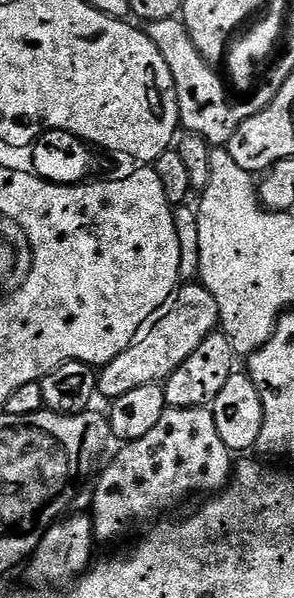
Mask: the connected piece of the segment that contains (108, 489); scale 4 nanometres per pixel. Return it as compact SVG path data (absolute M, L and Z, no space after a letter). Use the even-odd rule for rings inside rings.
M210 406L189 409L168 407L163 412L161 421L157 421L157 425L153 425L153 429L145 433L145 437L124 442L120 447L123 448L112 457L111 464L103 472L98 472L99 480L97 475L93 483L95 496L89 514L95 538L100 544L111 543L118 535L125 534L127 526L134 519L154 520L159 517L154 515L177 506L190 495L199 495L202 491L218 493L231 482L233 452L225 445L225 441L221 441Z

